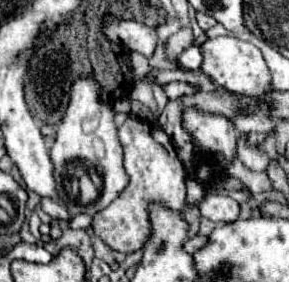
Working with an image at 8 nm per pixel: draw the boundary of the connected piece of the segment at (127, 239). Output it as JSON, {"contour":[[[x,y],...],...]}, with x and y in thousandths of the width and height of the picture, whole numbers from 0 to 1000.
{"contour":[[[460,408],[412,450],[412,507],[426,521],[426,585],[446,621],[446,656],[405,691],[405,706],[322,762],[322,819],[391,890],[460,897],[516,848],[516,713],[557,713],[578,734],[633,741],[640,720],[640,599],[606,543],[585,479],[543,443],[488,429]]]}

